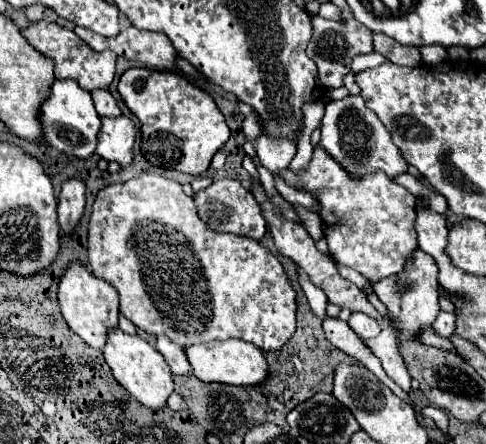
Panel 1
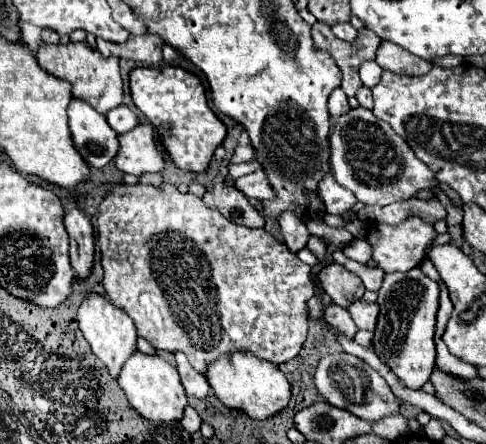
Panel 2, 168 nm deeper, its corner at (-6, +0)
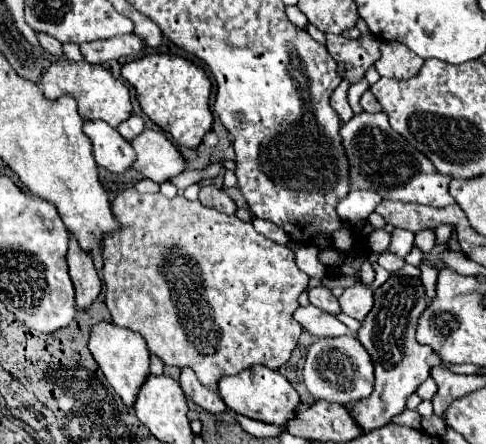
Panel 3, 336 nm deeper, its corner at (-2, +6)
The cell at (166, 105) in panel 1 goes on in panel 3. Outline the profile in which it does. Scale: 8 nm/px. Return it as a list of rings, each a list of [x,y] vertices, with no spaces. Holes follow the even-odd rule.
[[[151,53],[131,63],[125,63],[121,67],[121,75],[135,87],[137,101],[141,103],[145,115],[157,127],[169,133],[175,143],[183,147],[197,147],[201,143],[203,135],[211,129],[213,123],[213,115],[209,109],[211,81],[205,75],[203,67],[191,63],[185,57]]]

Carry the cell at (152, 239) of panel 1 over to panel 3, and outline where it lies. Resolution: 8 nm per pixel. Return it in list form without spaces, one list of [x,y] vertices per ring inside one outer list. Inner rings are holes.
[[[127,189],[115,197],[111,203],[113,215],[119,219],[121,229],[115,233],[107,235],[103,241],[103,281],[105,281],[105,303],[111,311],[113,323],[119,327],[127,327],[133,333],[139,333],[147,341],[147,349],[151,355],[157,355],[165,365],[171,367],[191,367],[199,381],[217,391],[217,383],[223,375],[235,375],[241,373],[243,369],[249,369],[253,365],[265,365],[269,369],[279,369],[283,363],[289,361],[291,351],[297,345],[297,339],[301,335],[301,325],[293,319],[295,309],[299,307],[299,295],[309,287],[309,275],[305,275],[297,265],[295,265],[295,255],[291,249],[277,245],[275,241],[263,237],[261,233],[255,231],[253,223],[245,223],[237,219],[235,215],[225,215],[215,209],[207,209],[199,201],[187,201],[183,195],[177,195],[175,199],[167,199],[161,193],[155,195],[139,195],[135,189]]]

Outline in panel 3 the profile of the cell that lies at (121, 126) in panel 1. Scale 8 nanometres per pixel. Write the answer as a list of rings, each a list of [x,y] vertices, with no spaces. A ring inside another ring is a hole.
[[[145,129],[131,145],[137,153],[135,169],[155,183],[163,183],[185,171],[183,155],[163,131]]]

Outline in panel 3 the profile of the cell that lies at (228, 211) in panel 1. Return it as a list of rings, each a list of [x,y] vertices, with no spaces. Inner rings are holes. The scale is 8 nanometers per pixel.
[[[205,185],[201,187],[199,191],[199,201],[205,205],[205,207],[211,207],[211,209],[217,209],[221,213],[227,213],[227,215],[235,215],[235,201],[219,187],[215,185]]]

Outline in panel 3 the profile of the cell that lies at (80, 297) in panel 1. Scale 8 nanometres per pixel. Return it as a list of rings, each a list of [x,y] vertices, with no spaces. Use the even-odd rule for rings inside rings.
[[[103,321],[103,323],[95,325],[91,331],[89,351],[93,353],[99,369],[103,371],[105,379],[111,383],[115,393],[123,399],[123,403],[129,409],[133,409],[135,397],[139,393],[139,385],[143,385],[143,379],[147,379],[147,375],[151,375],[149,373],[149,351],[147,351],[143,337],[129,329],[121,329],[113,323]]]

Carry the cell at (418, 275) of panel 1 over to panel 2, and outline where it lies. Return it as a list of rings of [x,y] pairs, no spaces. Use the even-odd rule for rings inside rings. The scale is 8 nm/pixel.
[[[421,267],[407,273],[387,273],[379,289],[379,321],[373,337],[373,351],[411,389],[421,389],[435,367],[435,315],[439,309],[439,285]]]

